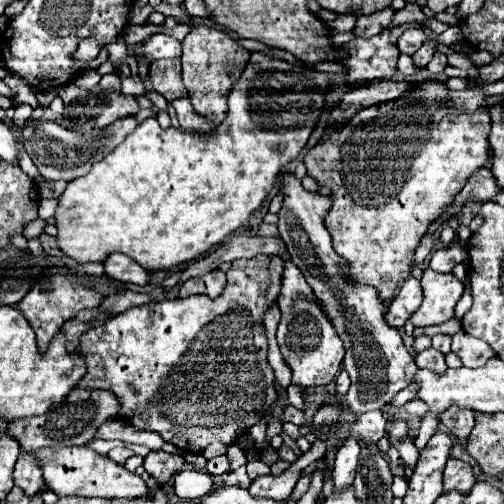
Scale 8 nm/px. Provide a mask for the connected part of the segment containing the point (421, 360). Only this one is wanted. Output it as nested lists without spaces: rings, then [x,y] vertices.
[[[433,347],[417,353],[415,363],[417,363],[417,367],[427,367],[427,369],[431,369],[431,371],[435,371],[435,373],[443,373],[443,371],[447,369],[447,365],[445,365],[445,355],[439,353],[439,351],[433,349]]]

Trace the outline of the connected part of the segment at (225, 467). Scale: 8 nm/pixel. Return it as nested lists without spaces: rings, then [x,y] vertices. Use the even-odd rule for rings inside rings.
[[[219,455],[219,457],[213,457],[213,459],[207,461],[207,471],[209,471],[211,475],[225,473],[225,471],[229,471],[229,467],[231,467],[231,461],[229,461],[227,455]]]

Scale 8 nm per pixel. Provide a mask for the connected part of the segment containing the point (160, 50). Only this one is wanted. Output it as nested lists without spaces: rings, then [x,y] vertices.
[[[155,33],[145,41],[143,47],[137,49],[137,55],[145,57],[147,61],[157,61],[157,59],[171,59],[181,55],[181,41],[167,33]]]

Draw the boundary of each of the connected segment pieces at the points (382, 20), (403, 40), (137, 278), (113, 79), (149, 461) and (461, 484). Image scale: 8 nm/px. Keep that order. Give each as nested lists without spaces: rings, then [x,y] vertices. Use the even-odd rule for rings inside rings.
[[[387,7],[383,11],[375,11],[371,15],[359,15],[355,31],[361,37],[373,37],[373,35],[381,33],[381,29],[387,29],[391,25],[393,15],[395,15],[395,9],[391,9],[391,7]]]
[[[407,29],[407,31],[399,37],[397,47],[399,47],[401,53],[413,55],[413,53],[419,49],[419,45],[423,45],[425,39],[427,39],[427,37],[425,37],[425,33],[423,33],[421,29]]]
[[[123,253],[107,255],[107,259],[103,261],[103,267],[109,277],[115,277],[119,281],[129,281],[129,283],[137,283],[137,285],[147,285],[147,281],[149,281],[147,271],[137,261],[133,261],[131,257],[127,257]]]
[[[103,75],[101,81],[99,81],[99,87],[107,89],[107,91],[119,91],[121,79],[119,79],[119,75]]]
[[[151,451],[145,461],[143,461],[143,467],[145,471],[155,477],[161,485],[167,483],[175,473],[179,473],[183,469],[183,463],[185,459],[181,455],[175,455],[175,453],[165,453],[165,451]]]
[[[449,459],[445,473],[443,473],[443,491],[447,489],[459,489],[461,493],[469,493],[471,487],[477,483],[473,475],[473,467],[459,459]]]

